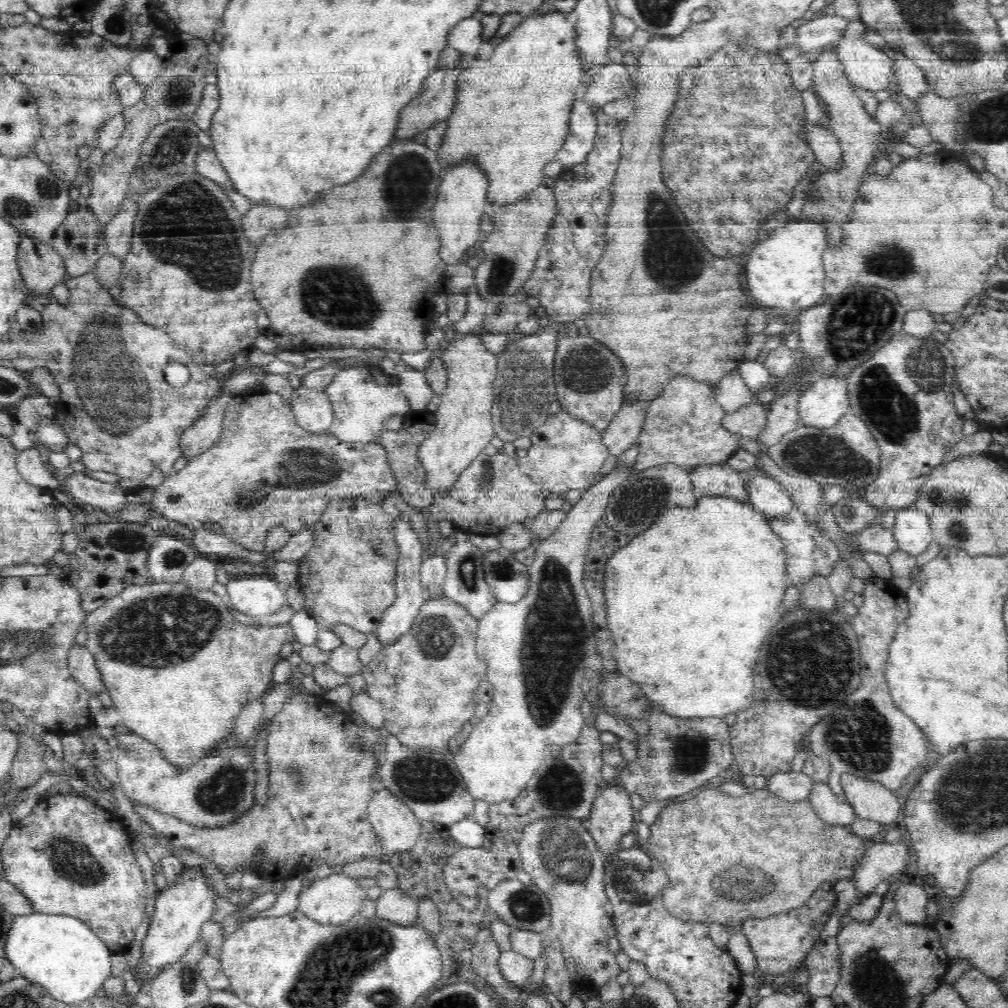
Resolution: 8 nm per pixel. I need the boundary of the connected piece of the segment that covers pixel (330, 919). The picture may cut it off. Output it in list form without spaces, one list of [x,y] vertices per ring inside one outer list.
[[[326,872],[317,878],[307,889],[299,894],[297,910],[310,920],[320,924],[342,925],[360,913],[362,904],[367,899],[366,890],[358,885],[358,881],[344,873]]]

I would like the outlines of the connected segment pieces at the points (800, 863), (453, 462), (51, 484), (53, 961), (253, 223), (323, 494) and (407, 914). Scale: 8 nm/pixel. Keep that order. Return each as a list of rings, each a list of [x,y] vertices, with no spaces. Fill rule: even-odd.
[[[701,787],[691,795],[683,799],[676,799],[675,802],[665,807],[655,822],[648,826],[648,837],[640,842],[639,847],[644,847],[644,850],[660,863],[663,872],[669,878],[669,884],[663,892],[663,902],[665,909],[670,914],[684,922],[720,923],[723,926],[734,928],[750,917],[764,919],[770,915],[782,914],[782,912],[788,912],[802,906],[822,883],[831,882],[834,884],[842,878],[852,878],[854,865],[857,865],[857,862],[864,856],[869,844],[867,840],[852,833],[848,826],[832,825],[818,818],[808,799],[786,802],[765,788],[746,793],[742,795],[742,798],[732,798],[732,796],[724,796],[724,793],[721,793],[718,788]]]
[[[481,331],[466,333],[447,342],[438,358],[447,371],[447,385],[441,394],[440,405],[433,414],[434,430],[422,441],[418,459],[424,467],[424,484],[434,493],[444,495],[453,490],[460,474],[483,454],[495,436],[492,422],[492,403],[495,401],[493,382],[497,371],[496,354],[483,347]]]
[[[38,447],[20,451],[16,458],[17,470],[23,480],[26,480],[26,483],[32,486],[38,486],[50,491],[60,489],[57,478],[45,466],[44,455],[45,451]]]
[[[32,912],[15,917],[8,932],[5,954],[5,958],[20,971],[20,977],[42,985],[52,998],[66,1005],[76,1005],[78,1002],[96,996],[96,992],[111,977],[113,954],[108,946],[86,924],[82,924],[77,918],[63,914]]]
[[[251,204],[249,211],[242,218],[242,228],[250,244],[258,246],[260,238],[272,230],[284,228],[288,220],[288,210],[282,210],[271,204]]]
[[[259,390],[253,394],[235,395],[230,398],[229,404],[225,408],[225,418],[222,418],[222,434],[220,438],[210,446],[209,450],[189,458],[188,463],[182,470],[173,473],[170,477],[166,477],[166,480],[156,487],[156,492],[151,501],[151,505],[145,505],[141,500],[129,499],[123,508],[123,512],[120,515],[114,515],[121,522],[138,522],[146,523],[146,520],[151,516],[162,516],[168,521],[177,521],[182,525],[186,525],[186,528],[190,530],[198,529],[206,522],[210,521],[211,524],[222,533],[226,535],[226,538],[233,538],[234,542],[241,544],[247,549],[253,551],[263,551],[265,548],[265,538],[275,527],[282,527],[287,532],[294,535],[297,534],[301,528],[310,528],[315,523],[321,520],[321,517],[326,511],[326,507],[332,501],[342,500],[349,497],[361,497],[362,499],[380,503],[384,501],[386,496],[390,496],[392,492],[398,490],[398,481],[396,477],[392,475],[392,469],[388,465],[388,455],[384,451],[384,447],[380,444],[376,445],[373,442],[342,442],[335,436],[332,436],[329,431],[322,432],[322,434],[312,434],[307,430],[304,430],[297,422],[293,413],[293,408],[290,403],[286,402],[279,394],[275,392],[268,392],[265,390]]]
[[[399,888],[385,889],[376,902],[375,916],[392,921],[396,925],[416,925],[419,899]]]

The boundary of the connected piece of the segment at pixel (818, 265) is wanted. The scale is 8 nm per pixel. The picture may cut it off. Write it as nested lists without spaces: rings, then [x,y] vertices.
[[[800,217],[778,227],[770,236],[754,246],[745,261],[746,286],[757,308],[783,308],[796,313],[816,306],[825,299],[823,255],[827,250],[825,226],[819,222]]]

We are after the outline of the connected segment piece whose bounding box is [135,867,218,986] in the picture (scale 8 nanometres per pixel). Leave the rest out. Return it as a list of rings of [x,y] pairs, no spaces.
[[[184,867],[172,886],[159,891],[150,927],[142,944],[142,960],[136,966],[138,986],[154,981],[164,967],[174,965],[188,953],[188,949],[199,940],[202,925],[213,915],[215,896],[218,897],[206,883],[202,867]]]

